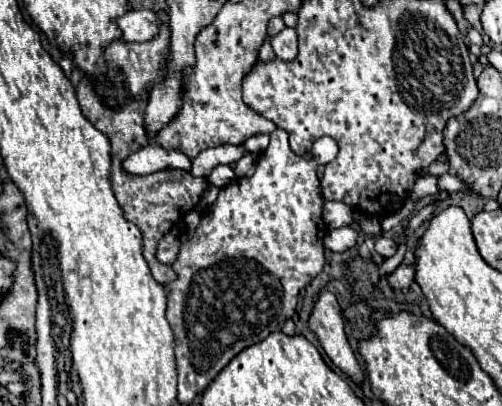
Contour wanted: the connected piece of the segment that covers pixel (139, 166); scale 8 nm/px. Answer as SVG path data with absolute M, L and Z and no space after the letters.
M149 144L149 146L137 150L135 154L131 154L125 160L123 168L131 174L151 174L151 172L157 172L163 168L191 170L191 160L177 150L167 152L157 144Z

